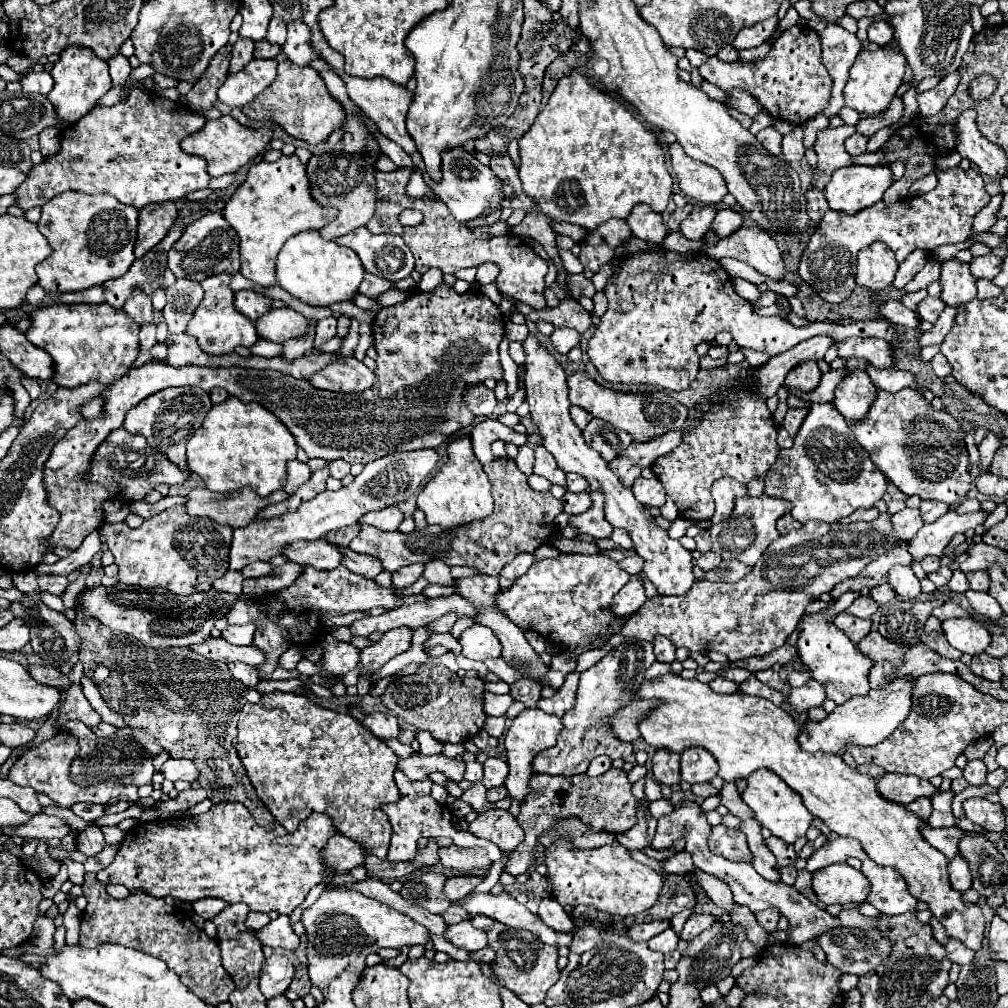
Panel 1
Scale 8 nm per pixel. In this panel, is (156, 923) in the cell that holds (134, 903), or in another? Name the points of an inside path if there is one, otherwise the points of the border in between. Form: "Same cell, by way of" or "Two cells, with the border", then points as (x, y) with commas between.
Same cell, by way of (147, 914)

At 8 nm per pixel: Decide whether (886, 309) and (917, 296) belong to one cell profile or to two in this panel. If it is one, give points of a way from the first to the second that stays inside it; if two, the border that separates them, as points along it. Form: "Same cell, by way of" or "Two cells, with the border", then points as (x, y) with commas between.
Two cells, with the border (901, 301), (908, 309), (917, 312)

